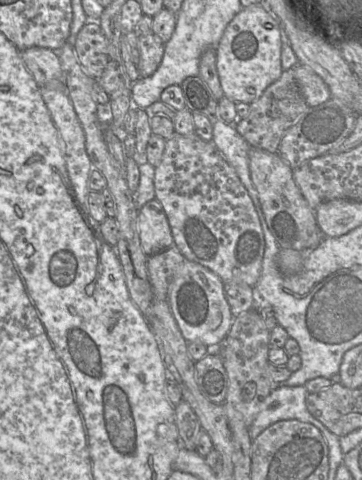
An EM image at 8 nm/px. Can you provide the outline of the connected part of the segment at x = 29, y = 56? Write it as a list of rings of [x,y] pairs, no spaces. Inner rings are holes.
[[[41,47],[20,51],[25,67],[39,88],[53,82],[63,82],[63,71],[57,51]]]

